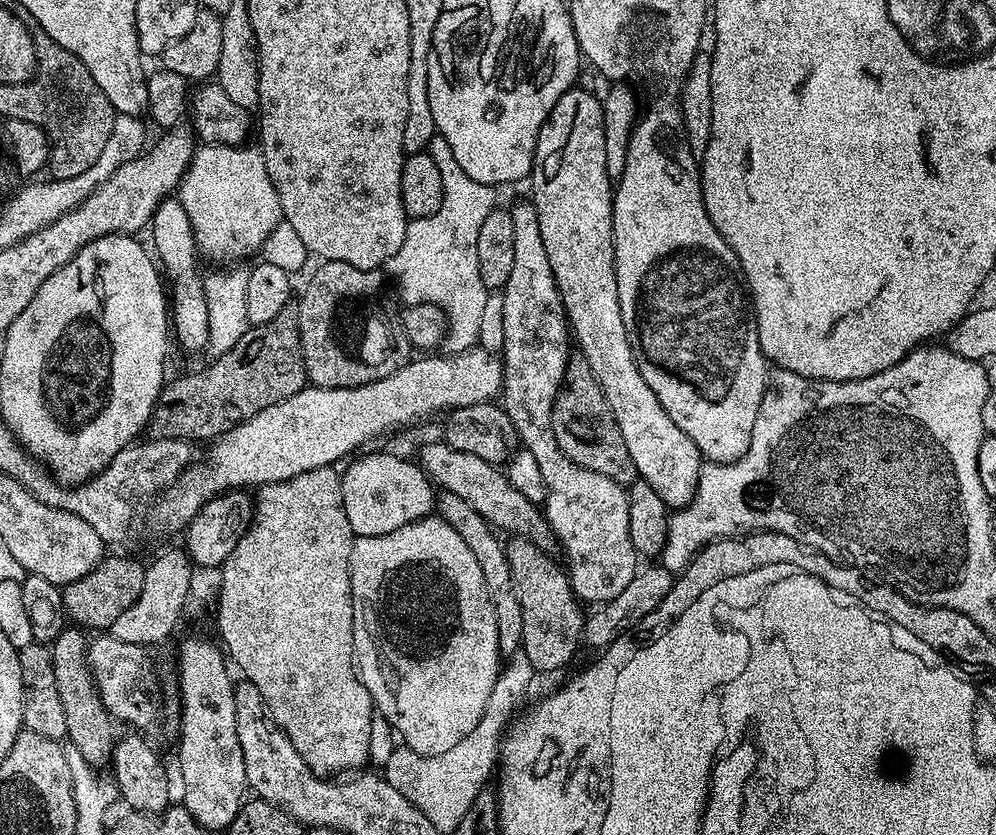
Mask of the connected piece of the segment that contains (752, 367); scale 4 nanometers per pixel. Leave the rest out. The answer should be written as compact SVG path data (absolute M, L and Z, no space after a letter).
M675 99L656 100L648 108L648 113L641 115L635 122L632 137L629 138L628 153L626 154L625 169L620 180L615 181L612 197L612 229L614 230L614 258L616 259L616 277L618 278L618 306L622 306L622 322L626 326L626 334L632 343L632 353L636 359L638 370L642 378L646 378L646 386L658 394L658 402L674 418L674 422L698 446L701 457L713 464L729 464L746 450L752 441L754 418L758 414L758 406L764 397L764 389L770 375L769 361L762 354L762 346L758 342L756 329L756 314L752 311L752 301L745 285L742 283L741 273L738 271L740 263L730 250L726 238L718 234L714 222L710 222L710 214L702 198L700 185L700 166L694 158L692 147L688 144L688 135L684 129L684 119L680 113L680 105Z

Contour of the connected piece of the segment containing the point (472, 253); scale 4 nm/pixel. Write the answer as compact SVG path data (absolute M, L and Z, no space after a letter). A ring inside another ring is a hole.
M439 134L433 136L428 143L428 153L438 162L438 170L442 170L442 206L430 214L430 218L421 220L409 220L406 237L408 244L402 242L398 254L390 258L386 265L386 272L389 277L396 279L396 288L400 296L405 300L405 305L415 306L422 303L432 303L443 310L447 316L446 346L449 353L460 353L468 349L479 347L488 353L499 353L505 342L502 319L502 295L490 294L490 289L482 282L482 274L478 270L478 226L486 219L493 208L497 207L497 189L490 184L474 182L458 161L454 158L454 150L446 143L446 138Z

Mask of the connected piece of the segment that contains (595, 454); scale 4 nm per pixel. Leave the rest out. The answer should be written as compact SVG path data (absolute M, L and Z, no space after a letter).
M573 353L568 360L564 386L550 409L550 426L554 430L555 441L564 454L584 469L605 474L612 481L628 488L639 479L637 467L630 456L629 447L623 441L617 419L610 410L601 384L594 377L590 364L583 354Z

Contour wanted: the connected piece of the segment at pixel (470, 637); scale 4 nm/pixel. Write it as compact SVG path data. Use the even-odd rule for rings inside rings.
M432 518L415 520L390 534L382 534L381 536L356 536L352 542L352 557L349 562L353 598L353 626L361 633L362 631L368 632L368 644L372 647L373 654L376 655L376 672L370 673L368 677L364 676L362 681L372 696L375 711L384 716L386 722L390 722L393 732L402 741L403 747L414 750L423 756L433 756L451 750L457 742L462 742L462 738L466 738L466 734L470 734L470 730L474 730L474 726L478 726L478 722L486 710L486 702L490 702L490 690L494 690L496 679L502 667L502 657L499 651L487 652L486 649L480 648L479 644L480 636L488 641L495 637L495 622L490 618L460 620L460 608L466 607L468 600L464 596L459 596L460 580L456 575L459 574L460 568L458 565L452 564L452 556L465 551L464 543L460 541L460 536L453 528L441 526L435 519L433 520Z

